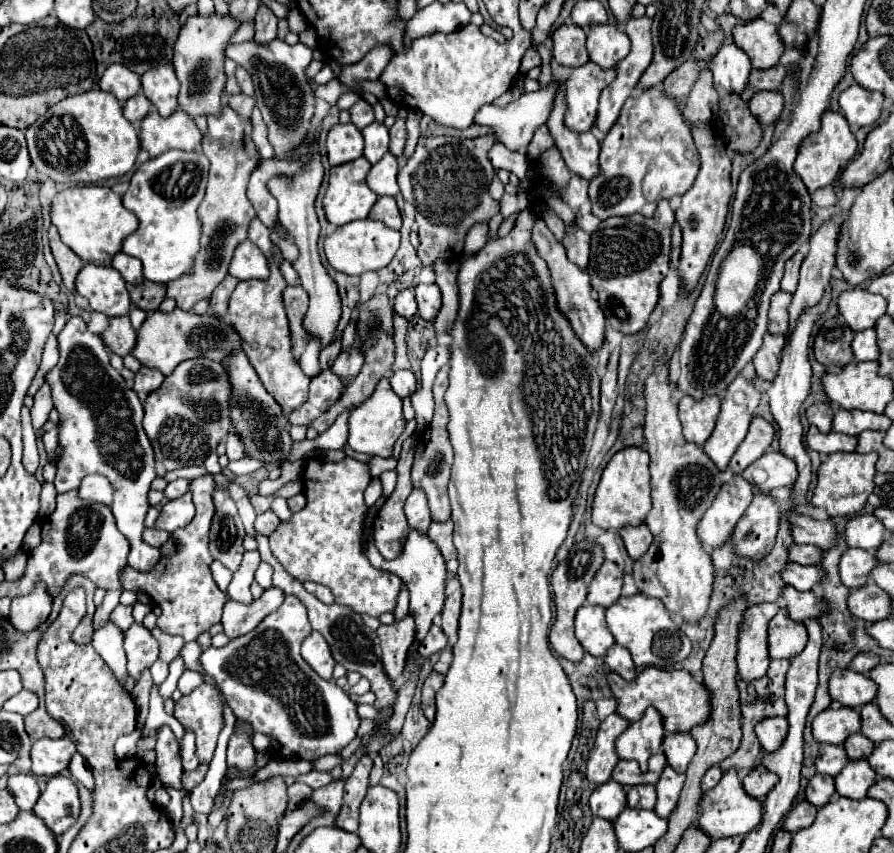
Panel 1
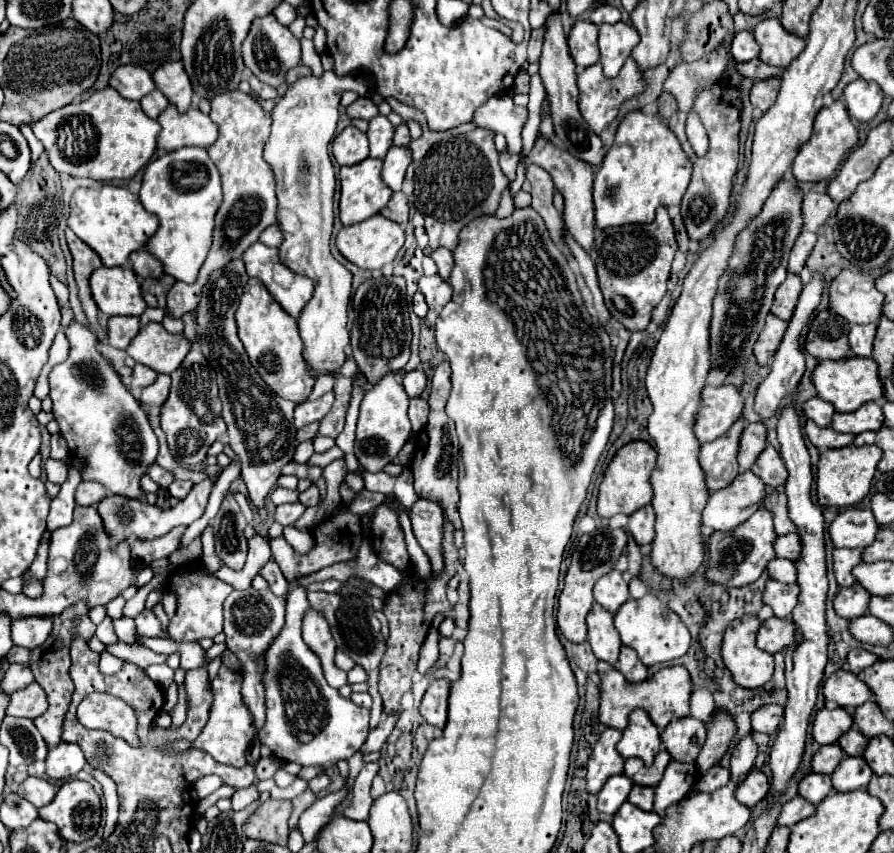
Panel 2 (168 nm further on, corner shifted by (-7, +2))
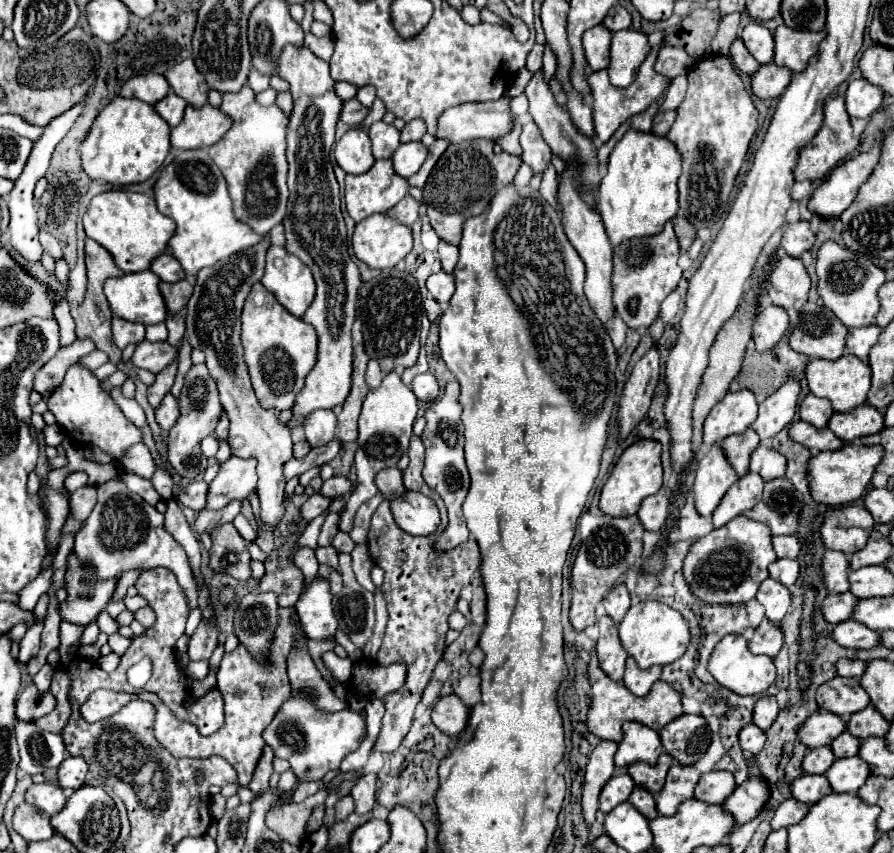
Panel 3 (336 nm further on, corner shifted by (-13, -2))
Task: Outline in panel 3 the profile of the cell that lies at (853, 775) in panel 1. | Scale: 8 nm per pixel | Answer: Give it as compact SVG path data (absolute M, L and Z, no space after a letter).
M860 756L838 758L832 768L828 768L826 778L834 792L858 792L870 774L868 764Z

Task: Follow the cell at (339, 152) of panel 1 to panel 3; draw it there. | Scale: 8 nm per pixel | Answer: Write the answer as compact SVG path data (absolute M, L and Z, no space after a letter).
M350 128L336 144L334 158L346 174L364 174L372 168L374 156L364 128Z

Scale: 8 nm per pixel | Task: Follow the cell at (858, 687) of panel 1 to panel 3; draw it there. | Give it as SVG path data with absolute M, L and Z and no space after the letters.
M836 676L818 688L816 702L826 712L834 712L836 716L850 716L866 708L870 704L870 696L856 678Z

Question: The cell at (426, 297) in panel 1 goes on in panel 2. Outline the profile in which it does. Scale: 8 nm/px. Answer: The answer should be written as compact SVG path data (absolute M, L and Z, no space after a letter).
M438 274L434 276L424 276L418 280L418 290L424 294L428 308L440 312L444 308L444 304L450 300L452 296L452 288L448 282L444 282Z

